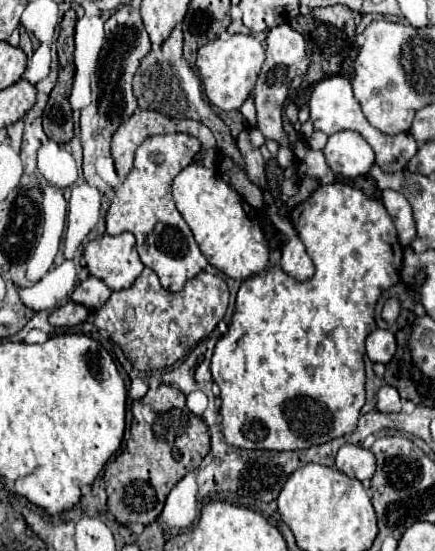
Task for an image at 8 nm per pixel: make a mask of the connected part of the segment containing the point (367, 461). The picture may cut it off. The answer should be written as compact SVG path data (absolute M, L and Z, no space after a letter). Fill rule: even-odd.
M343 445L337 451L335 467L349 477L365 481L375 473L375 455L361 445Z

